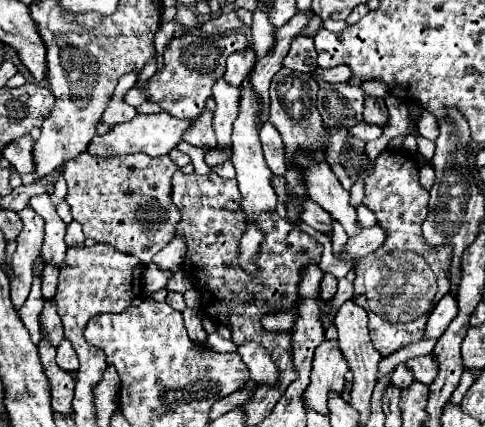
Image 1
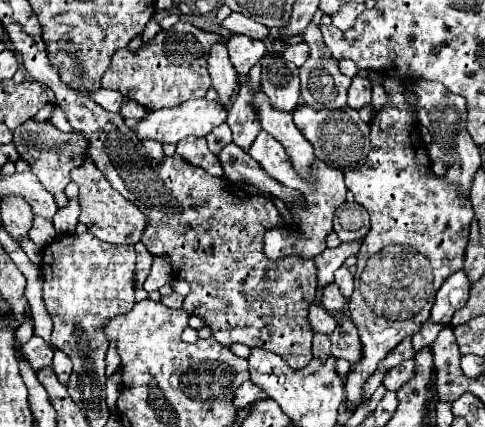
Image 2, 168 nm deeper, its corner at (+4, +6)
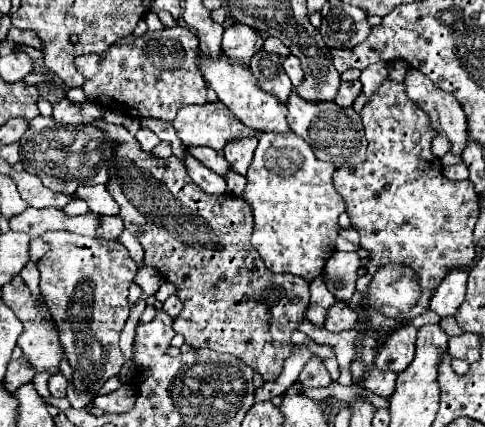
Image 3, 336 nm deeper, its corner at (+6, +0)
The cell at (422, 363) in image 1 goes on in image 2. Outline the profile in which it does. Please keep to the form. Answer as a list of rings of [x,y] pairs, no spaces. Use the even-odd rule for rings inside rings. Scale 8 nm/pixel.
[[[407,360],[395,368],[391,368],[387,374],[385,374],[385,380],[383,380],[383,386],[387,390],[393,390],[397,392],[403,384],[407,384],[411,378],[415,376],[415,360]]]

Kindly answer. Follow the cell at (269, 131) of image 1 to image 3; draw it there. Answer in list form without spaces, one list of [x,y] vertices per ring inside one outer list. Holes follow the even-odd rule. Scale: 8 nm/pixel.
[[[263,134],[259,138],[259,146],[255,150],[253,162],[247,172],[247,186],[241,198],[249,204],[255,218],[255,232],[251,236],[251,246],[261,254],[265,266],[271,272],[293,274],[301,276],[307,282],[313,282],[321,272],[329,256],[335,252],[337,242],[337,218],[345,212],[345,204],[339,192],[333,188],[333,174],[335,166],[329,162],[317,160],[311,146],[301,140],[297,134],[277,136],[277,134]]]

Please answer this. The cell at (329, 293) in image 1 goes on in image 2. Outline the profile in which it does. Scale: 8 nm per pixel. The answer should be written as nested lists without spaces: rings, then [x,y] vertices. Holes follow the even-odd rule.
[[[327,284],[327,288],[321,290],[321,306],[323,306],[325,310],[329,310],[331,314],[343,310],[345,298],[341,296],[341,292],[339,292],[339,288],[337,288],[335,284]]]

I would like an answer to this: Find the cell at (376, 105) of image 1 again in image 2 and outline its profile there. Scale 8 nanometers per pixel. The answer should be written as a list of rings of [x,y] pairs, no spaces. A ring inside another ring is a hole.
[[[353,78],[347,104],[355,110],[371,104],[371,80],[369,78]]]

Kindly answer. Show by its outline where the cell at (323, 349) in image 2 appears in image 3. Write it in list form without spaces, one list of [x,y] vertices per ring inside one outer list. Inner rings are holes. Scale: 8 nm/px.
[[[319,356],[311,358],[309,364],[305,364],[305,368],[299,374],[299,384],[303,384],[305,388],[311,388],[311,386],[327,386],[329,382],[331,382],[329,372],[325,370],[325,366],[323,366],[323,362],[321,362]]]

